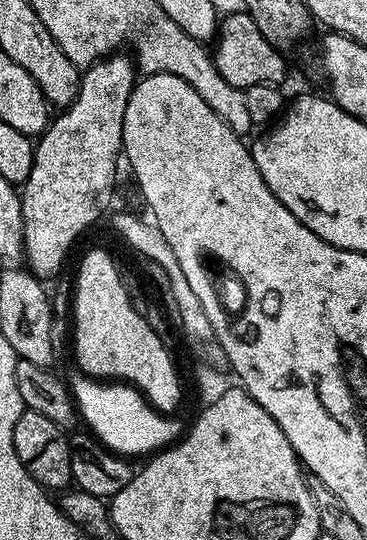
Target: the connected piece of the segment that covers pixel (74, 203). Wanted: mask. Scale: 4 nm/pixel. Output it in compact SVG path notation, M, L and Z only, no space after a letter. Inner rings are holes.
M117 51L109 56L100 58L93 65L87 66L81 72L78 95L72 104L63 110L60 118L53 120L43 133L39 134L35 142L36 154L34 155L34 167L30 167L30 175L22 182L22 219L24 220L24 256L26 265L31 272L41 279L49 279L64 265L64 260L68 257L68 252L72 249L72 244L103 215L109 212L108 204L112 201L112 184L116 181L116 156L121 156L124 147L124 116L126 115L126 103L130 99L132 89L138 80L138 70L131 56L123 57L123 52Z

